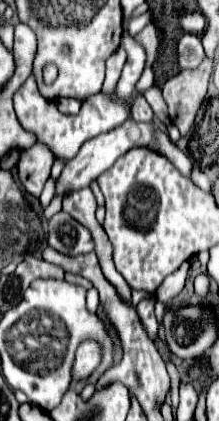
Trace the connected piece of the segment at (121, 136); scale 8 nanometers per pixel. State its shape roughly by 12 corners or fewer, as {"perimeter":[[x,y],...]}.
{"perimeter":[[122,123],[86,141],[54,197],[88,187],[126,151],[158,151],[152,123]]}

